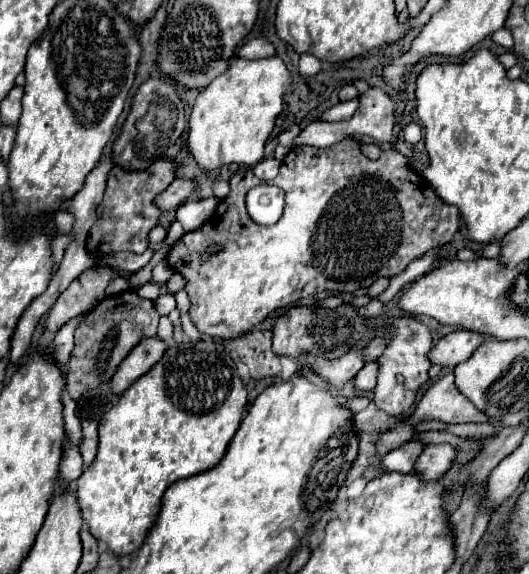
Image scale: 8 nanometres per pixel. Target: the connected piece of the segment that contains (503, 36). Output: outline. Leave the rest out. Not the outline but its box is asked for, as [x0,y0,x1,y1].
[492,28,512,50]

